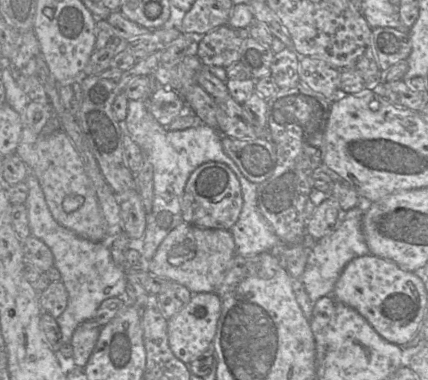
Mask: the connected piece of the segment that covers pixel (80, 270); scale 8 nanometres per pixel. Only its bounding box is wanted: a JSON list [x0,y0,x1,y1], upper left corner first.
[24,172,126,343]

